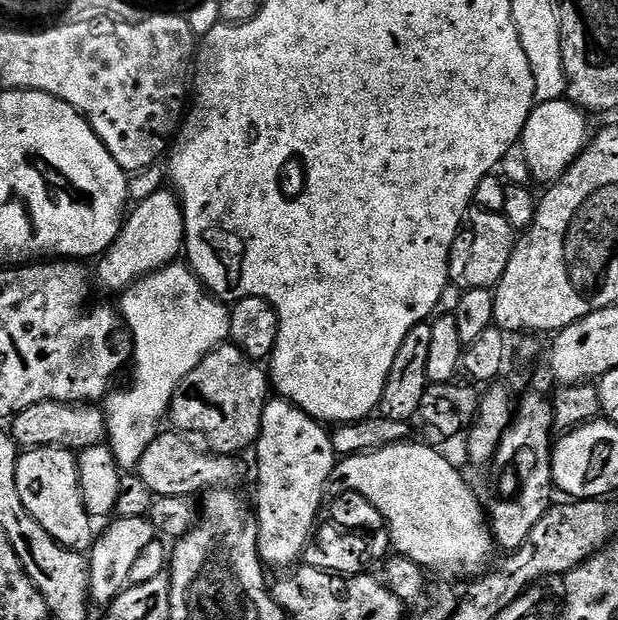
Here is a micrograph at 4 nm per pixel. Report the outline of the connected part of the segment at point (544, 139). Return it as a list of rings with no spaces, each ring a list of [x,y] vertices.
[[[569,101],[539,102],[524,124],[520,145],[530,168],[530,177],[536,183],[553,184],[582,154],[592,137],[592,129],[586,123],[587,115],[575,108]]]

